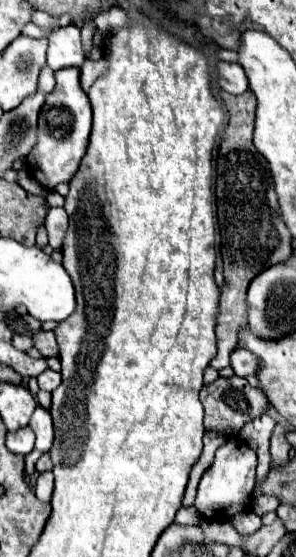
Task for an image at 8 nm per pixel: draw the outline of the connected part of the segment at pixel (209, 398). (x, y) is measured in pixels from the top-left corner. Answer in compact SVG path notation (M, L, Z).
M232 376L232 378L218 378L210 386L204 386L200 392L200 402L206 410L204 416L204 428L222 432L222 434L236 434L240 428L254 420L256 416L264 414L268 410L268 398L260 388L252 388L246 378Z

